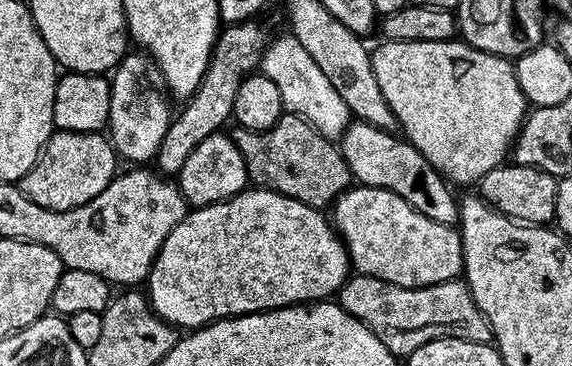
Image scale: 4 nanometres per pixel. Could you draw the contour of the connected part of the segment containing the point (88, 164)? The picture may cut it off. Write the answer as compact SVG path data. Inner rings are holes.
M55 130L33 169L20 180L20 186L28 198L36 201L36 205L44 205L44 209L53 211L67 211L92 201L92 197L96 197L114 180L114 163L114 146L105 134Z

